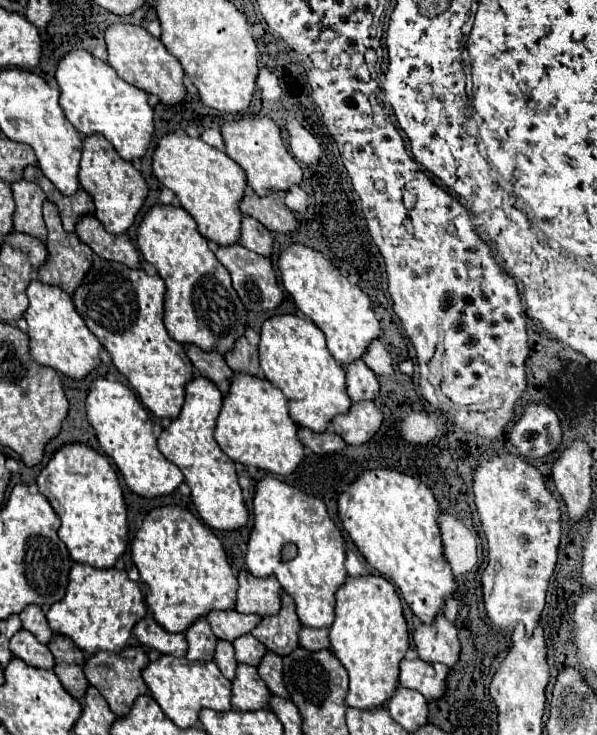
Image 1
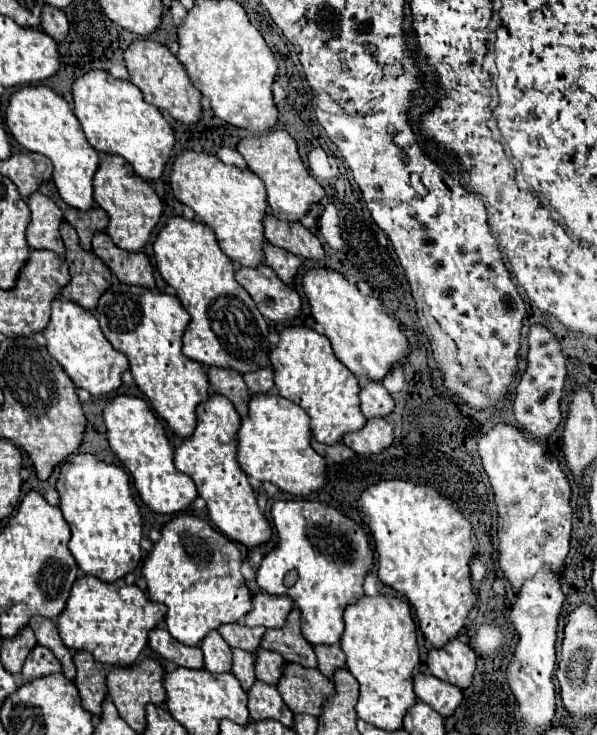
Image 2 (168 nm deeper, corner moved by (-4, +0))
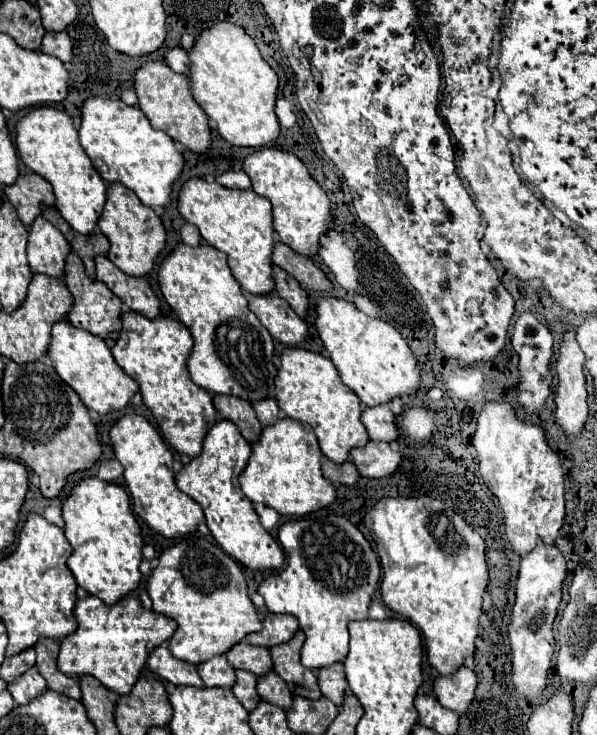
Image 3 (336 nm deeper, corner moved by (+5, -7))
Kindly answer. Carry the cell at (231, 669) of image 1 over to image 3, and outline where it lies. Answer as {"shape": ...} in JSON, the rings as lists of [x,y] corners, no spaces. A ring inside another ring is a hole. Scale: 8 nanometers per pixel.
{"shape":[[[237,671],[237,683],[233,687],[233,693],[247,711],[253,711],[261,701],[257,693],[257,677],[249,671]]]}

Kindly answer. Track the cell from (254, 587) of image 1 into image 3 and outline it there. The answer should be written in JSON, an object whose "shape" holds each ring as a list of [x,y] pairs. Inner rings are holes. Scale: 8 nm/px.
{"shape":[[[269,613],[263,621],[263,631],[251,633],[243,641],[249,643],[249,645],[271,649],[275,645],[281,645],[281,643],[293,639],[297,629],[299,629],[299,625],[297,625],[297,619],[293,615],[273,615],[273,613]]]}

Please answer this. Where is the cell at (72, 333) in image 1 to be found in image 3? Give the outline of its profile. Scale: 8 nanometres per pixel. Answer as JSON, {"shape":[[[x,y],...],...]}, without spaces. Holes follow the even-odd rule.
{"shape":[[[59,321],[53,325],[49,359],[59,373],[59,377],[75,389],[75,393],[83,399],[83,403],[95,413],[113,413],[121,411],[129,405],[131,397],[139,393],[137,381],[133,381],[113,359],[111,349],[105,339],[91,335],[89,331],[81,331],[73,327],[69,321]]]}

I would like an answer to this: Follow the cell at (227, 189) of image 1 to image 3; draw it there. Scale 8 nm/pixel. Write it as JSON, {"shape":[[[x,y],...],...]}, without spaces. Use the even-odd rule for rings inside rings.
{"shape":[[[191,179],[179,193],[179,211],[201,231],[201,237],[207,245],[229,255],[229,267],[245,291],[253,295],[273,293],[275,281],[271,253],[275,245],[275,229],[273,207],[265,197],[257,195],[251,189],[235,191],[225,189],[217,183],[207,183],[203,179]]]}

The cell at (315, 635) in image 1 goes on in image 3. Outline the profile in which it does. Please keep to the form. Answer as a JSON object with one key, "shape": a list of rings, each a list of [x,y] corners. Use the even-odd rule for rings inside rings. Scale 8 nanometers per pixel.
{"shape":[[[335,663],[331,667],[319,669],[317,677],[319,677],[321,693],[339,707],[341,701],[343,701],[343,697],[345,697],[345,693],[347,693],[347,679],[345,679],[343,665]]]}

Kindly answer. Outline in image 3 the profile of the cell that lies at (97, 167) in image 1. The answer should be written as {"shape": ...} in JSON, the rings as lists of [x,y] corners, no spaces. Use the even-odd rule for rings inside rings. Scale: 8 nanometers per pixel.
{"shape":[[[109,185],[103,215],[99,219],[99,229],[111,243],[107,257],[123,273],[131,277],[147,277],[153,271],[155,259],[165,249],[165,241],[167,241],[165,227],[157,217],[157,213],[151,207],[143,205],[139,197],[125,185]]]}

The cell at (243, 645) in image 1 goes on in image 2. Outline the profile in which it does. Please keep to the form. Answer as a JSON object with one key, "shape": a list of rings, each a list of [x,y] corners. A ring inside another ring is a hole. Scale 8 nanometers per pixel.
{"shape":[[[258,650],[258,654],[254,654],[254,672],[256,678],[266,682],[266,684],[276,684],[280,674],[282,674],[282,666],[284,666],[284,658],[276,652],[270,650]]]}

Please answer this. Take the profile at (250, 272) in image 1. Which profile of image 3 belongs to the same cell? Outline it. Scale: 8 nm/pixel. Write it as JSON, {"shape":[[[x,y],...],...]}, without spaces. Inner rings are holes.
{"shape":[[[253,295],[249,299],[249,309],[269,329],[273,339],[285,347],[297,347],[309,335],[307,323],[297,313],[293,313],[289,303],[281,301],[281,297]]]}

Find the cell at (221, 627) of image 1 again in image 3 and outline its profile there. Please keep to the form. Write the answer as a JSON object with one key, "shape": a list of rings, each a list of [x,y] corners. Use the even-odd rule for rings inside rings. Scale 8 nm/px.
{"shape":[[[247,643],[235,645],[231,651],[227,651],[225,657],[227,657],[227,661],[231,663],[233,669],[251,671],[257,677],[269,673],[271,667],[273,667],[269,649],[265,649],[265,647],[253,647],[253,645],[247,645]]]}

